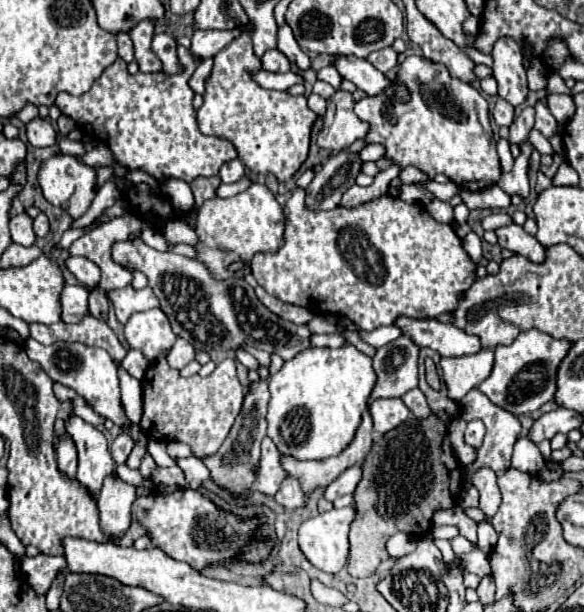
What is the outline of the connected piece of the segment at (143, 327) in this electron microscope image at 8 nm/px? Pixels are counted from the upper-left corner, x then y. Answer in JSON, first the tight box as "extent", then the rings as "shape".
{"extent":[125,308,177,360],"shape":[[[161,308],[133,314],[125,324],[125,338],[131,348],[141,350],[149,360],[157,358],[161,350],[171,348],[177,340]]]}

